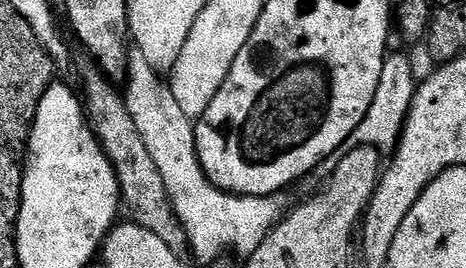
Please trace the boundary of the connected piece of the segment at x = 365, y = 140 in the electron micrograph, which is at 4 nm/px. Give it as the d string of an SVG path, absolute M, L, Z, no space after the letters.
M391 53L385 57L382 68L382 77L379 80L378 90L371 101L370 111L366 112L362 123L338 148L326 156L306 179L309 191L316 192L321 189L334 176L339 164L345 160L346 156L354 152L360 146L373 146L381 155L391 155L400 140L401 132L404 130L405 120L408 118L409 108L412 106L413 97L416 95L418 83L414 77L407 55Z

